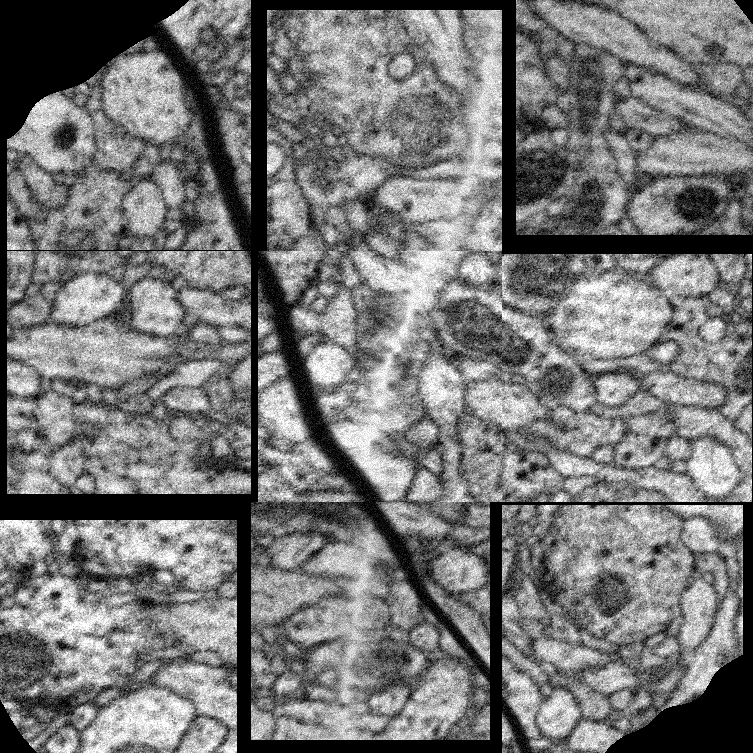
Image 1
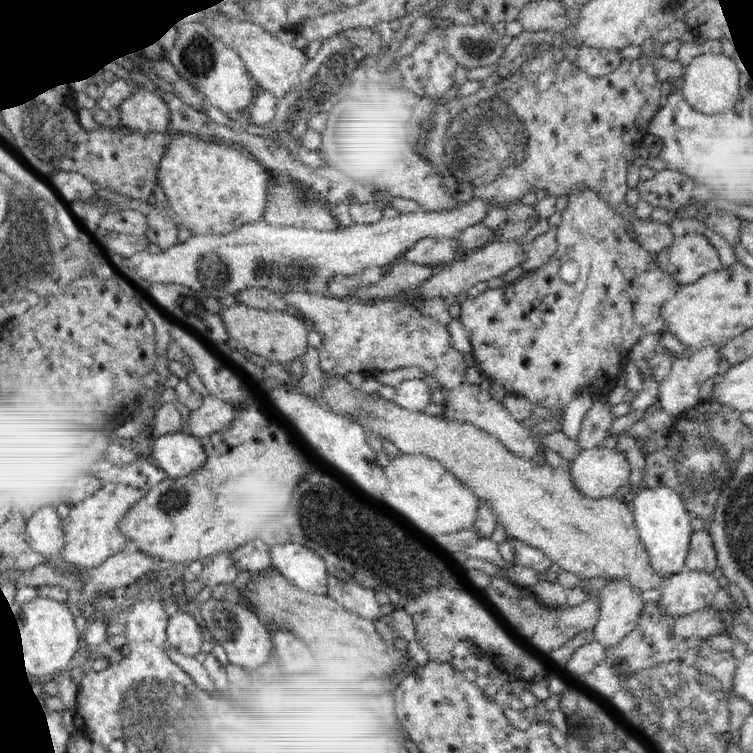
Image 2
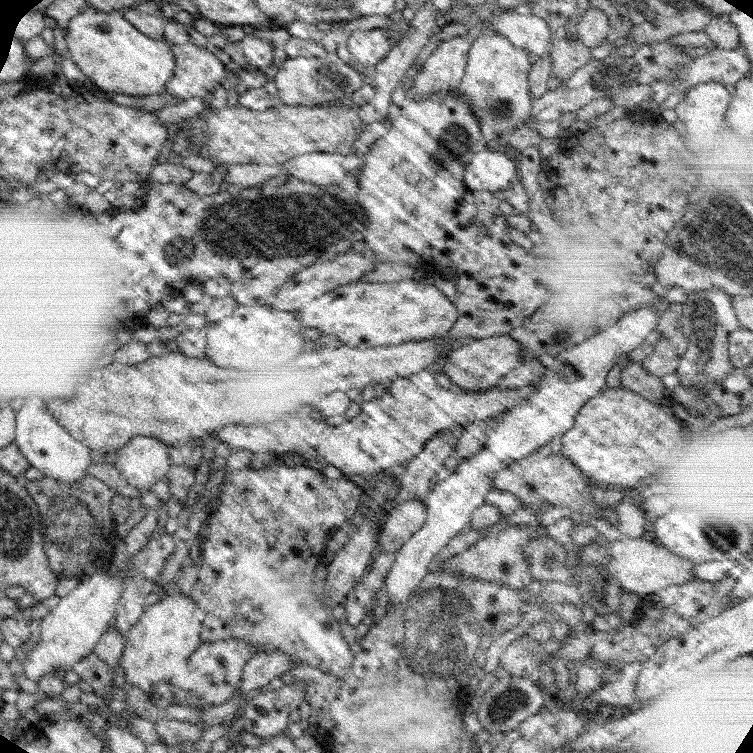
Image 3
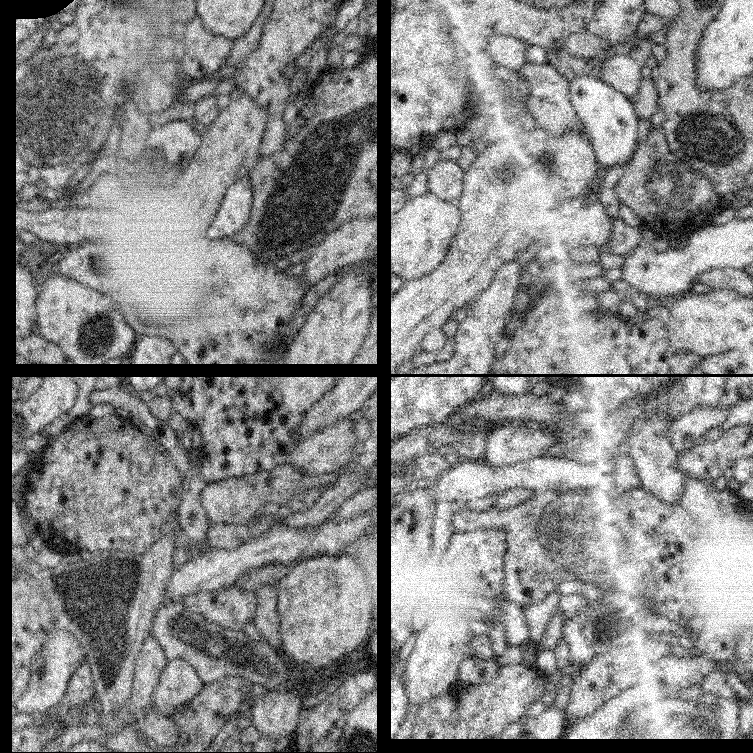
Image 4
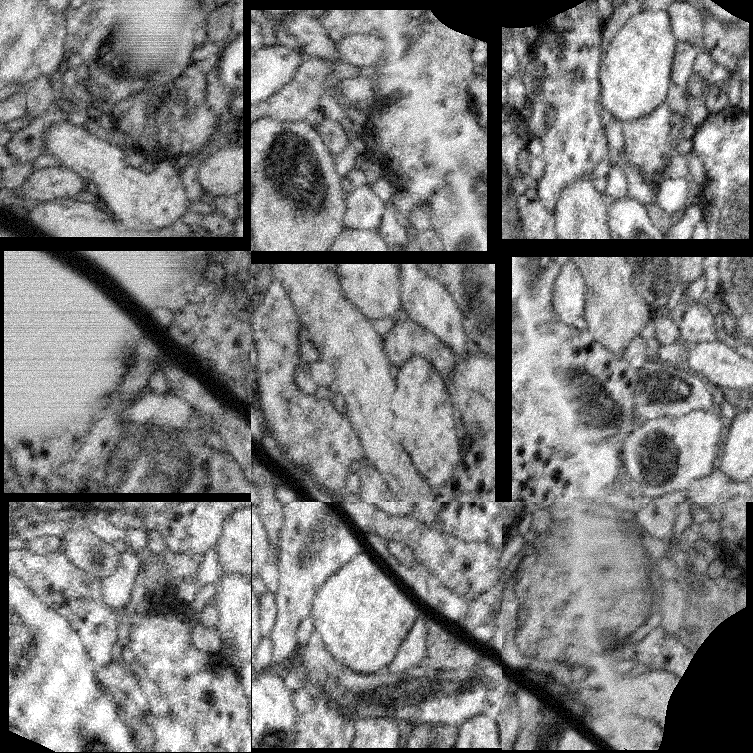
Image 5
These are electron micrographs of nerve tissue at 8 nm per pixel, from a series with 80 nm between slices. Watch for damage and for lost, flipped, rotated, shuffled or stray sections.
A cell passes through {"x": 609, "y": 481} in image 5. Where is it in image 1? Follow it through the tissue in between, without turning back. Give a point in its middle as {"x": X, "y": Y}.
{"x": 456, "y": 571}

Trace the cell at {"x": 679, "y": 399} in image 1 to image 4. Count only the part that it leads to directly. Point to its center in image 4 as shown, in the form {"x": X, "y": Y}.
{"x": 178, "y": 682}

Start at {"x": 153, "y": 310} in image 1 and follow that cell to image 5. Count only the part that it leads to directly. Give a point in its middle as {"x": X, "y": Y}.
{"x": 227, "y": 170}

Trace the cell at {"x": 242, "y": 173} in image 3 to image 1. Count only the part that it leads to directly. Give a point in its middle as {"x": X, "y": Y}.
{"x": 289, "y": 553}

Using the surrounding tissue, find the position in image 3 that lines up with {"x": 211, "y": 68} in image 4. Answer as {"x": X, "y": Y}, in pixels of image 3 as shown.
{"x": 210, "y": 83}

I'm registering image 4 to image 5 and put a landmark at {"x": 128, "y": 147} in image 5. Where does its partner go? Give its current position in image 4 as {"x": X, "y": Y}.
{"x": 689, "y": 230}

